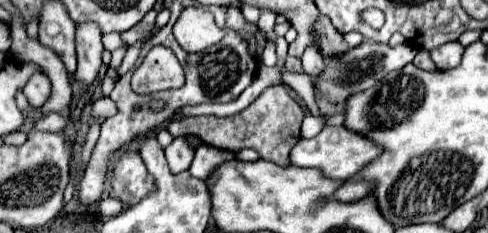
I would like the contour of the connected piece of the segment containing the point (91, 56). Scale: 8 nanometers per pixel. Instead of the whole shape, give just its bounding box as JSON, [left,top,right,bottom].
[74,24,102,86]

